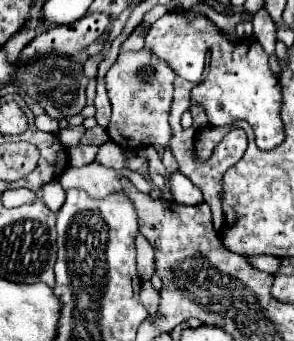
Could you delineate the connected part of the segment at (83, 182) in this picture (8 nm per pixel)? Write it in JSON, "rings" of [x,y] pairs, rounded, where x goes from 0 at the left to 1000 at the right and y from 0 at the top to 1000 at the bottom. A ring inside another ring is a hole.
{"rings":[[[320,469],[313,481],[279,487],[279,493],[224,493],[204,516],[204,534],[221,560],[231,551],[279,551],[313,581],[354,581],[374,563],[415,557],[408,522],[422,522],[415,499],[354,493],[347,481]]]}

